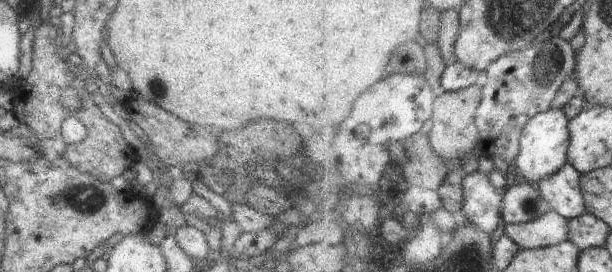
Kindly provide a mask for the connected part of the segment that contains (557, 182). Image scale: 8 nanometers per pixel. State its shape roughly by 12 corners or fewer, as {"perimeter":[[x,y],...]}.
{"perimeter":[[569,162],[539,186],[546,206],[569,220],[588,206]]}

